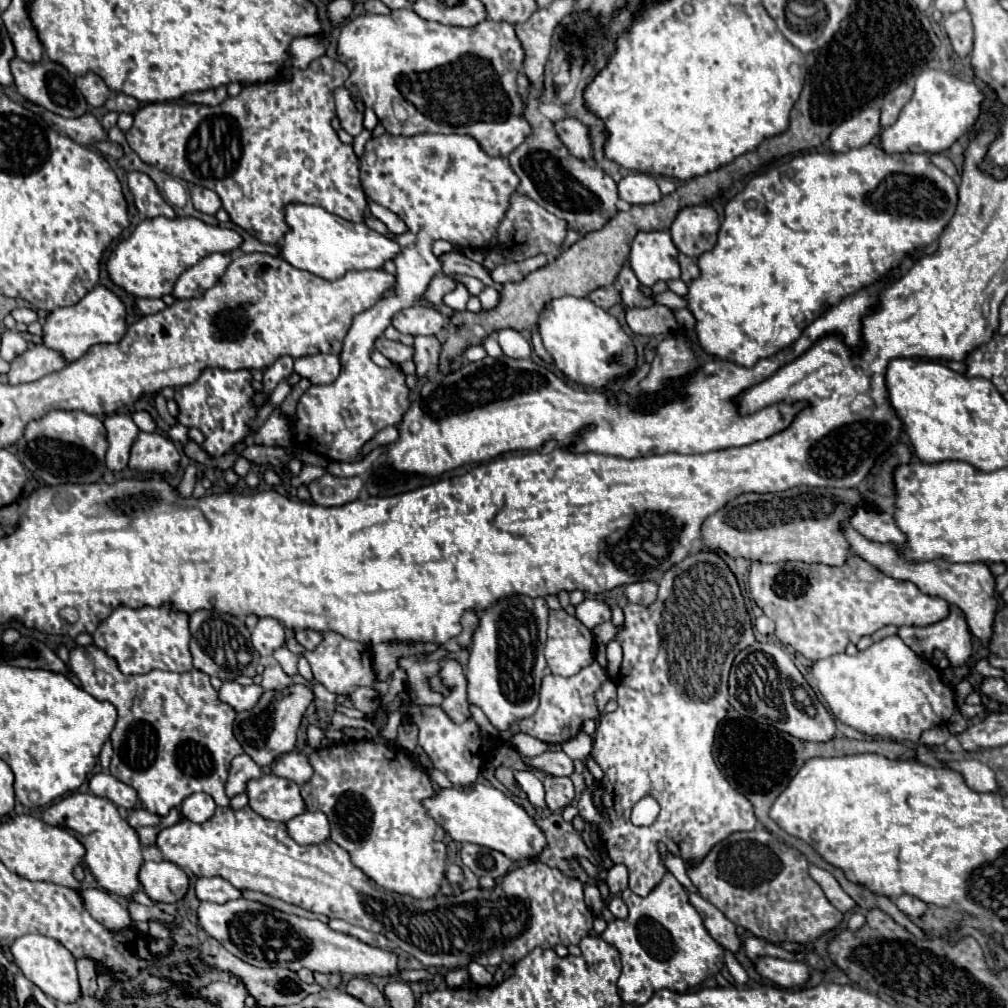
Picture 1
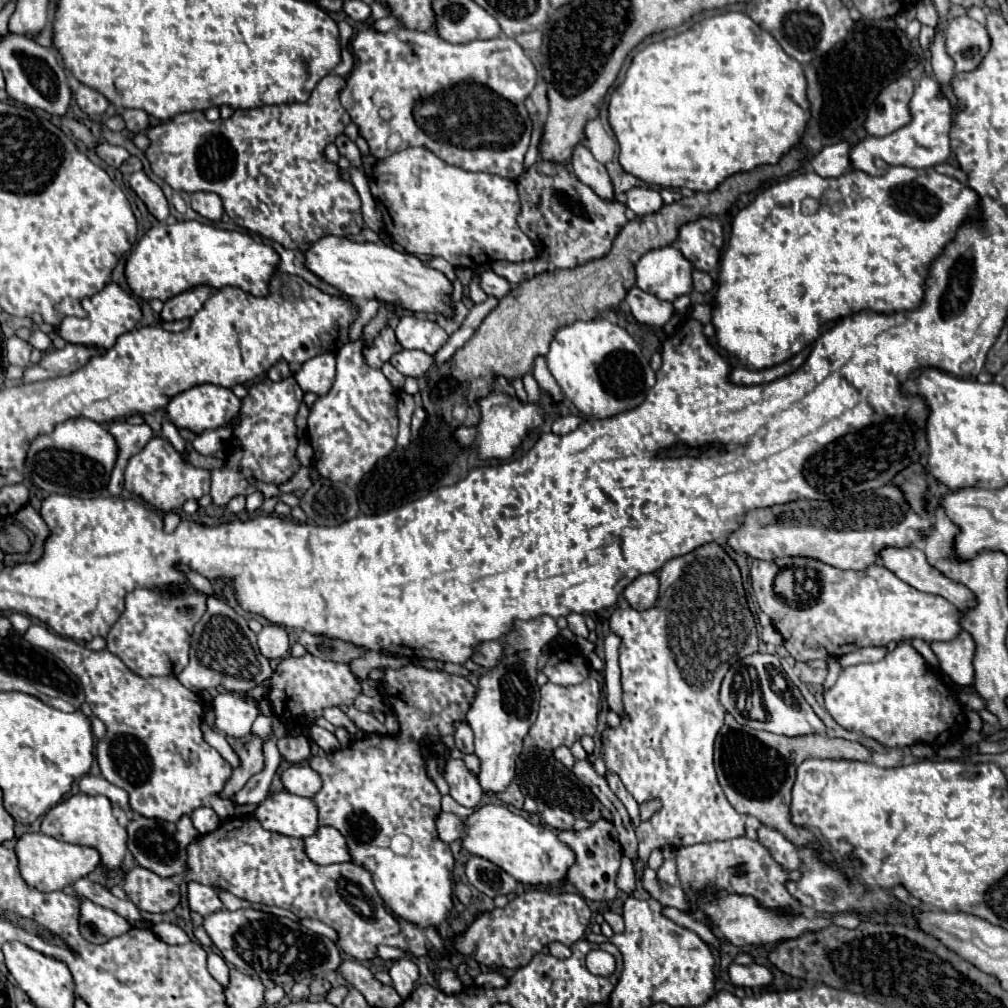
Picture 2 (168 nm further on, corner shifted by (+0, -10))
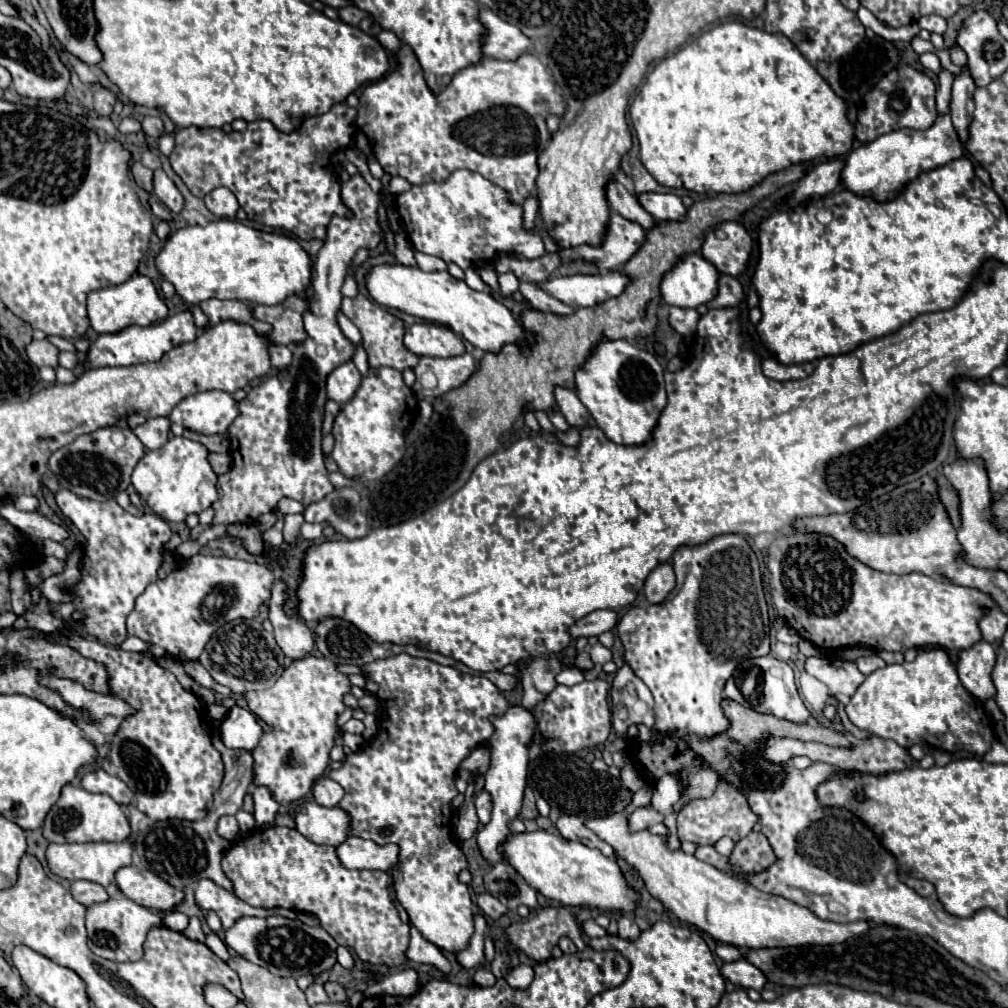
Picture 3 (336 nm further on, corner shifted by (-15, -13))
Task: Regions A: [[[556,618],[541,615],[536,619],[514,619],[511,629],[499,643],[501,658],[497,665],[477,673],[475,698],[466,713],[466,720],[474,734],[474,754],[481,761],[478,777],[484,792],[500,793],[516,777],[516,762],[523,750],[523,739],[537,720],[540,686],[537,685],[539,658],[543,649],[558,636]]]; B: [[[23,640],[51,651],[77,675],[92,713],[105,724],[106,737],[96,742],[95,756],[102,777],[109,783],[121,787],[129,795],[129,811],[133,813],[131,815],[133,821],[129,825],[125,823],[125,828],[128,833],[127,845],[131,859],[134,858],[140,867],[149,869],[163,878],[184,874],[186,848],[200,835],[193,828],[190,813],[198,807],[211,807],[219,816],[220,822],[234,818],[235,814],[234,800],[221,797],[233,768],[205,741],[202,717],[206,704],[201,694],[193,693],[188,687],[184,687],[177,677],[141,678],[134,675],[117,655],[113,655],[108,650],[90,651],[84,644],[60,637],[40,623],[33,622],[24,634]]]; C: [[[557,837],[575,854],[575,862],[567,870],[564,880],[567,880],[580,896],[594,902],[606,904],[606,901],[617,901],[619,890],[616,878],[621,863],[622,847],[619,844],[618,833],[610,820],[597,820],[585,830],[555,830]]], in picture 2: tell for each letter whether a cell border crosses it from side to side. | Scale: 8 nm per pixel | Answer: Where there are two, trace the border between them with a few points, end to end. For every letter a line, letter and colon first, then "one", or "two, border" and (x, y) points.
A: one
B: two, border (133, 813), (171, 822), (183, 814), (189, 814)
C: one

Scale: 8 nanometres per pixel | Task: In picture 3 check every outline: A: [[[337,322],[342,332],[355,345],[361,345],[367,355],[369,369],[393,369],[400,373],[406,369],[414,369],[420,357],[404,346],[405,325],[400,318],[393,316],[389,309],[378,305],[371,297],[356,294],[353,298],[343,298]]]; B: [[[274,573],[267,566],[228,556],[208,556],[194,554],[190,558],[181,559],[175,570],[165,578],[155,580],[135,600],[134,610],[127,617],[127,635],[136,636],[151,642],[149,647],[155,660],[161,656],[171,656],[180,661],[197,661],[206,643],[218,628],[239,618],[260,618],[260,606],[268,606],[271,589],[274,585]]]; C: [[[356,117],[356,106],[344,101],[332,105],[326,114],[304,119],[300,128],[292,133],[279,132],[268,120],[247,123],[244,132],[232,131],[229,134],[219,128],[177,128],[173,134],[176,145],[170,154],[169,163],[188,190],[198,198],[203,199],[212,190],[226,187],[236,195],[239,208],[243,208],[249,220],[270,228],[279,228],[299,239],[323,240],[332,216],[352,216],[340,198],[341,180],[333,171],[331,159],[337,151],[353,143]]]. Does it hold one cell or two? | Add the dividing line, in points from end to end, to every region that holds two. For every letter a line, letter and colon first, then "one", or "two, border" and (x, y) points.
A: two, border (340, 311), (357, 327), (361, 338), (360, 343)
B: one
C: one

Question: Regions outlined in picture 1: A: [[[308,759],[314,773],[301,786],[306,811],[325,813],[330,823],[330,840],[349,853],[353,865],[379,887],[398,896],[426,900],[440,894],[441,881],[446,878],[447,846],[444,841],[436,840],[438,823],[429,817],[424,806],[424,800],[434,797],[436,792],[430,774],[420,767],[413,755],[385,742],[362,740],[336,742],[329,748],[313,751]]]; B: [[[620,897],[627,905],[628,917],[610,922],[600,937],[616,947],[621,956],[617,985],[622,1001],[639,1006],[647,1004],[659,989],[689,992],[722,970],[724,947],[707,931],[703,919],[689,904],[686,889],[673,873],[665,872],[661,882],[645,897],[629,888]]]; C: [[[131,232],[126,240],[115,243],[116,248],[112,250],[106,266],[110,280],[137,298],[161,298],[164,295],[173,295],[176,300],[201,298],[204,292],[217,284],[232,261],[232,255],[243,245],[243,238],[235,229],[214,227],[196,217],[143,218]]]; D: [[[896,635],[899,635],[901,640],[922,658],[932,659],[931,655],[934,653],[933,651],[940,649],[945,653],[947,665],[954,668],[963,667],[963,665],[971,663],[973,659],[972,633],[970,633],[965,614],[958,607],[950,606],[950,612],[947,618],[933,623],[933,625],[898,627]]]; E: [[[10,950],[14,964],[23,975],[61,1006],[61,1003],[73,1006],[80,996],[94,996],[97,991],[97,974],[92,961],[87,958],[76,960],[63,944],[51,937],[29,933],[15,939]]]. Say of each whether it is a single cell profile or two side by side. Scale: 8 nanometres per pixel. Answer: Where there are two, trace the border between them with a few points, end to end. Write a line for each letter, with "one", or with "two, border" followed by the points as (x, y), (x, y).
A: one
B: one
C: two, border (231, 255), (221, 252), (207, 254), (192, 264), (176, 280), (170, 294)
D: one
E: two, border (76, 960), (75, 967), (80, 995)

